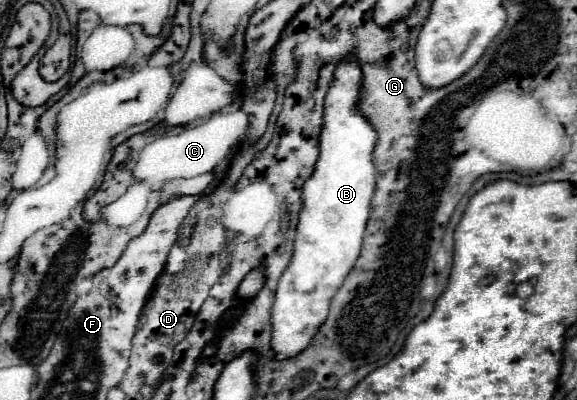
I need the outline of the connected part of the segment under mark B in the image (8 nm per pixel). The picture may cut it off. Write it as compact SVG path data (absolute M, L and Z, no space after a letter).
M340 63L326 95L320 157L314 175L302 189L304 207L300 211L294 255L280 277L272 307L272 351L276 361L294 359L312 345L328 317L332 297L344 285L348 273L360 257L376 181L372 163L376 133L372 125L354 111L360 97L360 83L362 71L358 63Z

